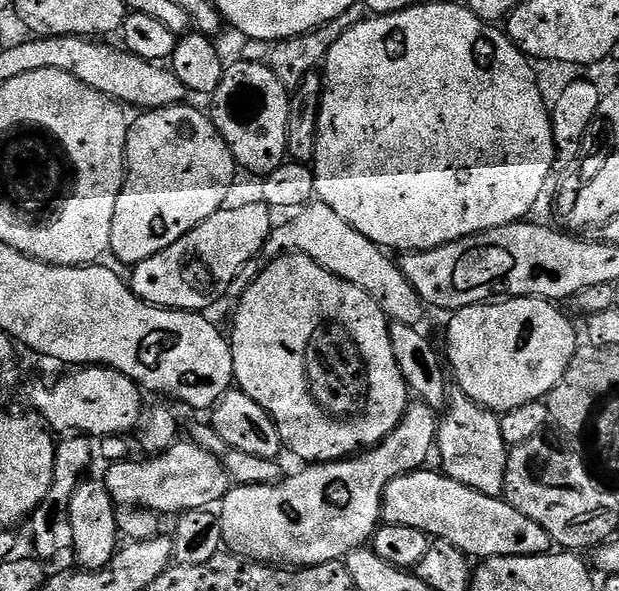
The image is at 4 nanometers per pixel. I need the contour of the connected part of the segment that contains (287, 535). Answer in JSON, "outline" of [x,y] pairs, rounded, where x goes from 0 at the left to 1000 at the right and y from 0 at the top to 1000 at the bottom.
{"outline":[[[669,679],[637,731],[595,763],[540,783],[489,788],[483,804],[457,809],[454,817],[373,822],[355,853],[363,931],[462,963],[557,948],[603,914],[617,885],[617,843],[633,812],[693,785],[704,763],[709,714],[709,697]]]}

